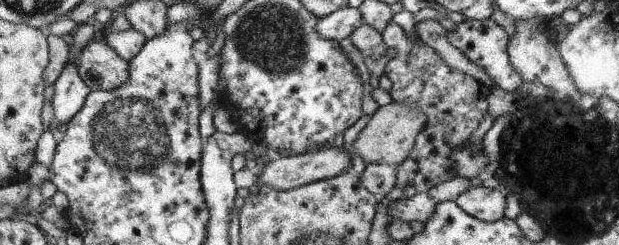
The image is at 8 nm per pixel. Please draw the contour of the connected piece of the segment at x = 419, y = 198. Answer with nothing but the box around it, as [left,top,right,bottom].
[388,193,437,223]

